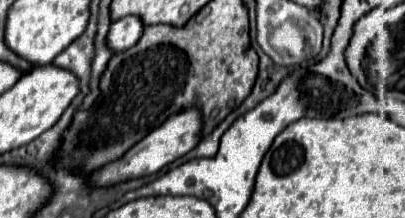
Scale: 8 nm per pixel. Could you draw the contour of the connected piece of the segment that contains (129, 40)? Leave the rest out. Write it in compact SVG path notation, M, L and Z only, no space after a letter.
M127 16L127 18L113 22L107 32L109 50L113 54L117 54L117 52L131 48L135 44L135 40L139 40L141 30L143 30L143 24L139 24L139 20L135 20L133 16Z

